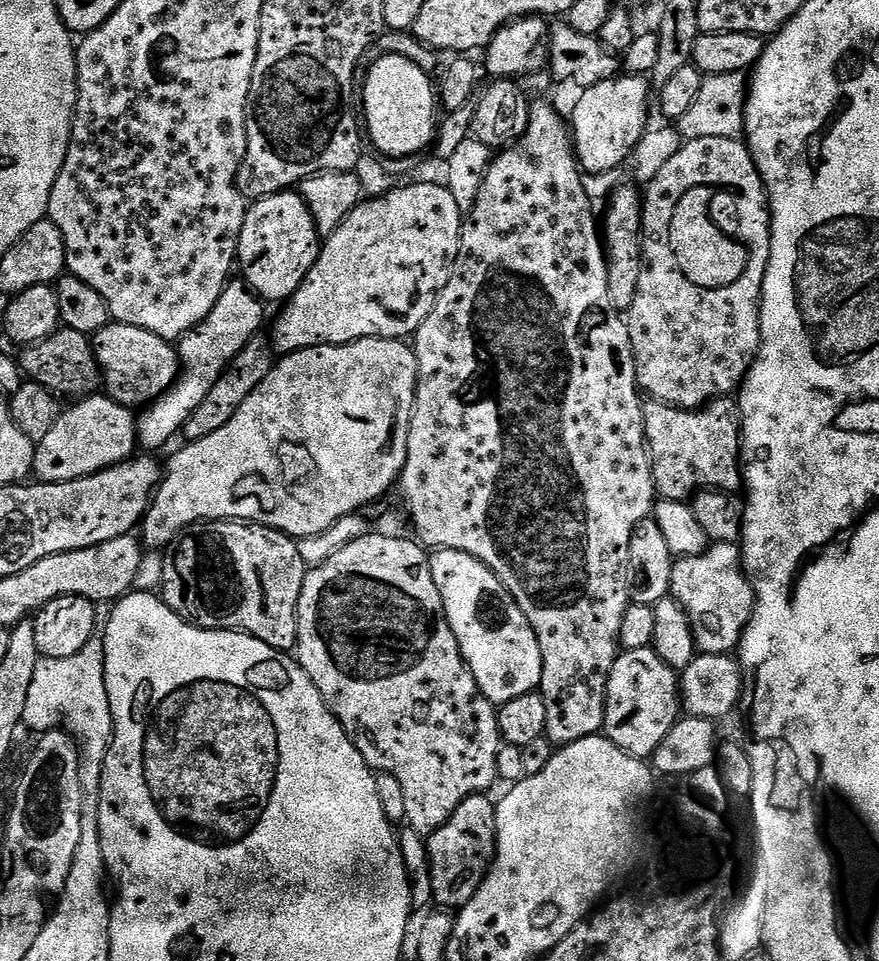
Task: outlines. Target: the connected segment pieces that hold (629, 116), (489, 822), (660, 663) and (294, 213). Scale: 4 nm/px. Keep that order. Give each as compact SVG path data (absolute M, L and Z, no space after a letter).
M620 74L614 80L598 82L598 86L590 86L579 93L580 101L573 106L572 116L570 115L570 131L576 149L576 158L585 173L616 172L619 164L633 155L636 144L644 136L650 124L648 90L650 91L650 84L645 77Z
M481 794L466 798L447 822L426 840L428 858L432 862L430 887L437 902L453 910L472 901L496 855L496 804L490 797Z
M653 647L621 651L608 675L608 695L604 705L603 735L626 754L651 758L682 715L677 669L671 668Z
M299 191L275 192L264 199L253 201L243 220L242 233L239 234L238 242L238 268L242 273L245 284L252 287L252 291L265 302L271 300L287 300L295 294L304 284L306 274L318 262L318 254L322 247L322 237L317 230L313 215L310 214L309 206L300 196Z

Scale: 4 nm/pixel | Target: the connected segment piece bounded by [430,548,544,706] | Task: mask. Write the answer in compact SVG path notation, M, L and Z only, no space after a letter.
M442 548L433 551L430 559L434 574L434 586L438 586L438 594L442 594L448 625L451 626L458 638L464 660L468 663L468 669L474 674L480 692L494 706L499 706L527 692L537 691L544 669L540 643L526 614L518 606L516 599L508 593L503 582L487 565L462 550Z

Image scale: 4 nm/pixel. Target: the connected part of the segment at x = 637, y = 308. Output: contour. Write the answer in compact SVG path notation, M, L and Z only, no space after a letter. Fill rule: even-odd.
M668 210L652 213L649 211L643 217L644 268L638 278L638 290L634 294L634 302L626 310L626 323L630 334L630 342L632 343L632 357L636 363L636 383L641 393L647 394L653 400L663 400L665 404L674 404L678 408L693 409L707 404L710 400L718 400L721 396L732 396L740 385L744 383L745 376L748 375L752 364L756 360L756 355L760 352L760 295L764 285L768 258L766 256L758 256L752 259L751 267L747 267L742 273L733 273L727 286L722 286L721 288L698 286L685 274L678 262L678 254L674 254L672 243L670 242L671 221L672 214Z

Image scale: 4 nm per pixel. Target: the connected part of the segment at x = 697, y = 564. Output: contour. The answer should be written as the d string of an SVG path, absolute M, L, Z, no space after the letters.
M709 543L702 554L681 556L673 563L671 597L679 602L692 623L697 649L705 656L726 656L740 646L756 605L752 583L744 575L739 543Z

